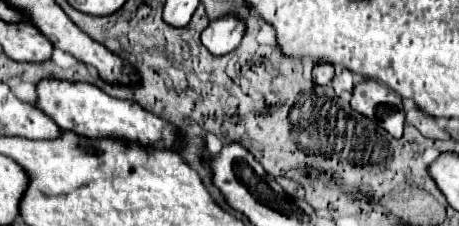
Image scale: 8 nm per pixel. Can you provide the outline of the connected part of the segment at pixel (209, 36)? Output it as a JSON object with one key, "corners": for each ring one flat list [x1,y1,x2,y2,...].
{"corners":[[226,16,212,20,208,28,202,32,200,40,214,56,230,54,244,36,244,24,236,16]]}

